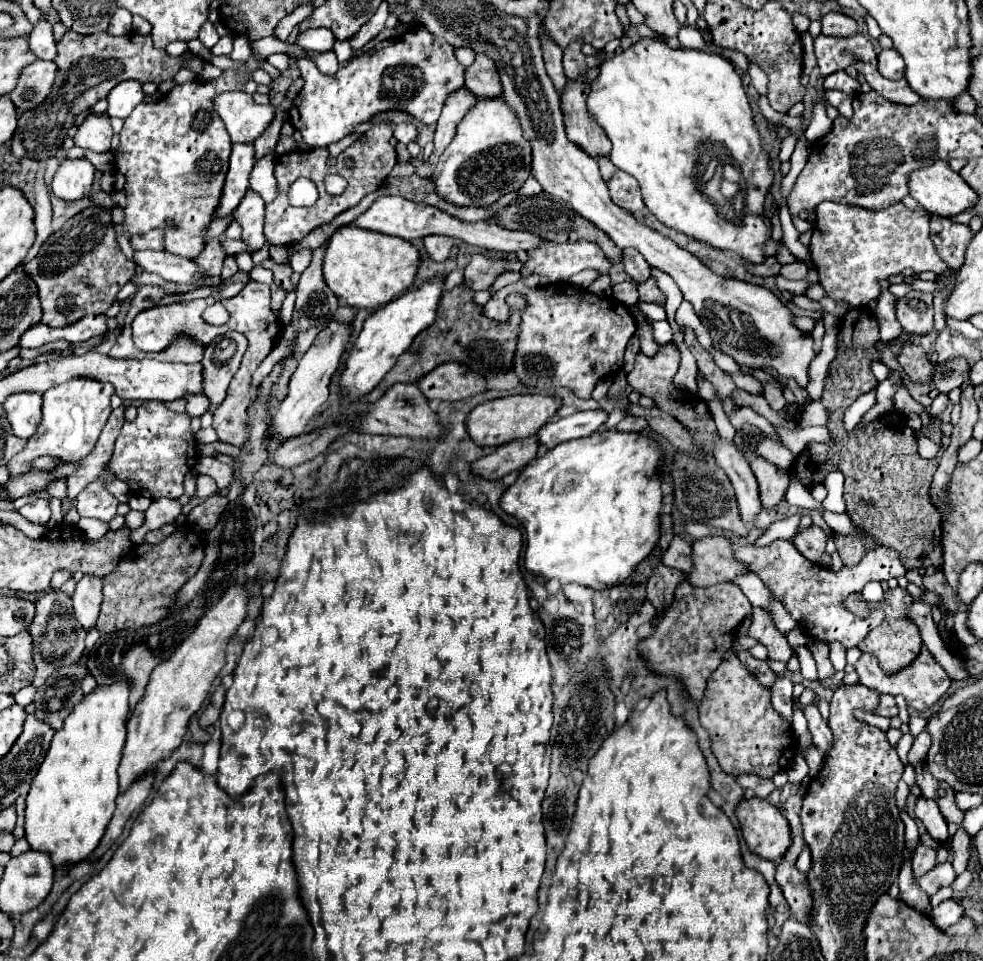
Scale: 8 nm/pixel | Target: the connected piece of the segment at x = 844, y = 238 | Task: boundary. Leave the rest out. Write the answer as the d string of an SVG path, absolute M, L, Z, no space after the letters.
M836 202L818 204L810 252L826 296L860 308L880 294L878 280L886 280L892 274L920 274L924 270L932 270L938 276L944 274L948 266L940 260L930 240L930 218L932 214L926 208L912 210L900 202L878 212Z

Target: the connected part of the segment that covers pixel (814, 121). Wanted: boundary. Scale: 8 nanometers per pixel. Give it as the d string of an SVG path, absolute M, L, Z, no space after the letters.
M822 96L814 102L812 106L812 118L810 118L810 126L806 128L804 136L808 142L814 142L814 140L820 140L826 132L830 132L832 128L832 120L828 118L826 114L826 104L822 100Z

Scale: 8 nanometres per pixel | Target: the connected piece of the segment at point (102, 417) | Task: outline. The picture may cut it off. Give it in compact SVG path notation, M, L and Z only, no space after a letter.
M70 380L66 384L60 384L58 388L50 388L50 392L44 394L42 422L38 424L34 436L28 440L26 448L8 462L10 478L18 478L30 472L32 460L40 456L50 456L60 464L70 464L86 458L94 450L94 444L112 412L112 394L114 388L110 388L110 384L98 384L92 380Z

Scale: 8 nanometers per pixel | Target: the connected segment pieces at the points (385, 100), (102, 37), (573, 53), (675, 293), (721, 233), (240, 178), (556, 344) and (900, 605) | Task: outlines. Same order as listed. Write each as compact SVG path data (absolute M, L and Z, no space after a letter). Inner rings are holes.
M426 28L406 32L404 38L382 40L334 76L324 76L310 60L298 60L298 66L306 84L296 97L289 116L292 126L310 148L326 148L346 138L358 124L390 110L408 112L430 126L438 120L446 96L464 86L464 66L454 58L454 48L446 40L442 40L440 46L440 40Z
M70 30L64 34L62 42L58 42L58 56L54 62L58 64L58 80L54 82L50 100L34 108L34 112L22 112L22 116L18 116L18 128L10 142L10 150L16 158L52 158L62 148L62 142L68 134L68 128L74 124L74 118L96 104L100 98L106 98L108 92L122 80L160 84L174 78L176 72L184 68L182 58L172 58L164 50L154 48L150 36L112 36L106 32L94 36L78 36Z
M580 40L570 42L570 48L564 50L564 72L570 80L578 78L588 68L598 66L600 62L602 62L602 58L598 58L598 56L584 56L582 54L582 42Z
M652 270L652 276L658 280L658 286L662 288L662 292L666 292L666 304L664 304L664 308L666 308L666 320L670 322L672 332L674 332L674 334L684 332L684 326L678 326L678 324L676 324L676 318L674 318L676 308L678 308L680 302L682 302L682 294L680 294L678 286L674 284L674 280L670 280L670 276L664 276L664 272L654 272L654 270Z
M644 38L600 64L600 76L592 82L592 92L588 96L588 110L594 114L612 142L610 158L614 166L638 180L646 208L664 226L716 250L732 250L746 262L762 264L766 260L764 244L770 238L770 232L766 230L762 212L764 198L774 184L774 170L768 152L762 148L762 138L754 126L754 116L742 86L742 78L728 58L692 48L674 50L660 40ZM722 148L724 154L730 154L730 160L740 168L748 186L748 210L744 210L740 226L724 220L714 208L712 200L704 194L704 156L716 154L718 150L722 152Z
M234 144L230 154L230 168L222 188L220 204L214 212L214 218L224 218L234 212L242 196L248 190L248 176L254 166L254 148L252 144Z
M518 280L498 290L488 300L484 314L490 320L508 320L510 308L506 304L506 296L510 292L522 292L530 298L530 306L522 314L520 332L516 336L512 368L524 386L538 390L570 388L578 398L588 400L598 380L614 376L622 368L626 344L636 332L634 314L622 302L608 296L596 296L570 284L528 288L522 280Z
M894 588L888 590L884 594L884 600L876 604L876 608L884 610L884 620L880 626L876 626L860 644L858 648L862 652L868 652L872 656L878 658L878 664L884 672L898 672L898 668L904 668L906 664L910 664L910 660L914 660L914 656L918 656L920 648L922 648L922 638L920 638L920 630L914 622L910 622L906 618L906 610L912 604L912 598L906 590L902 588Z

